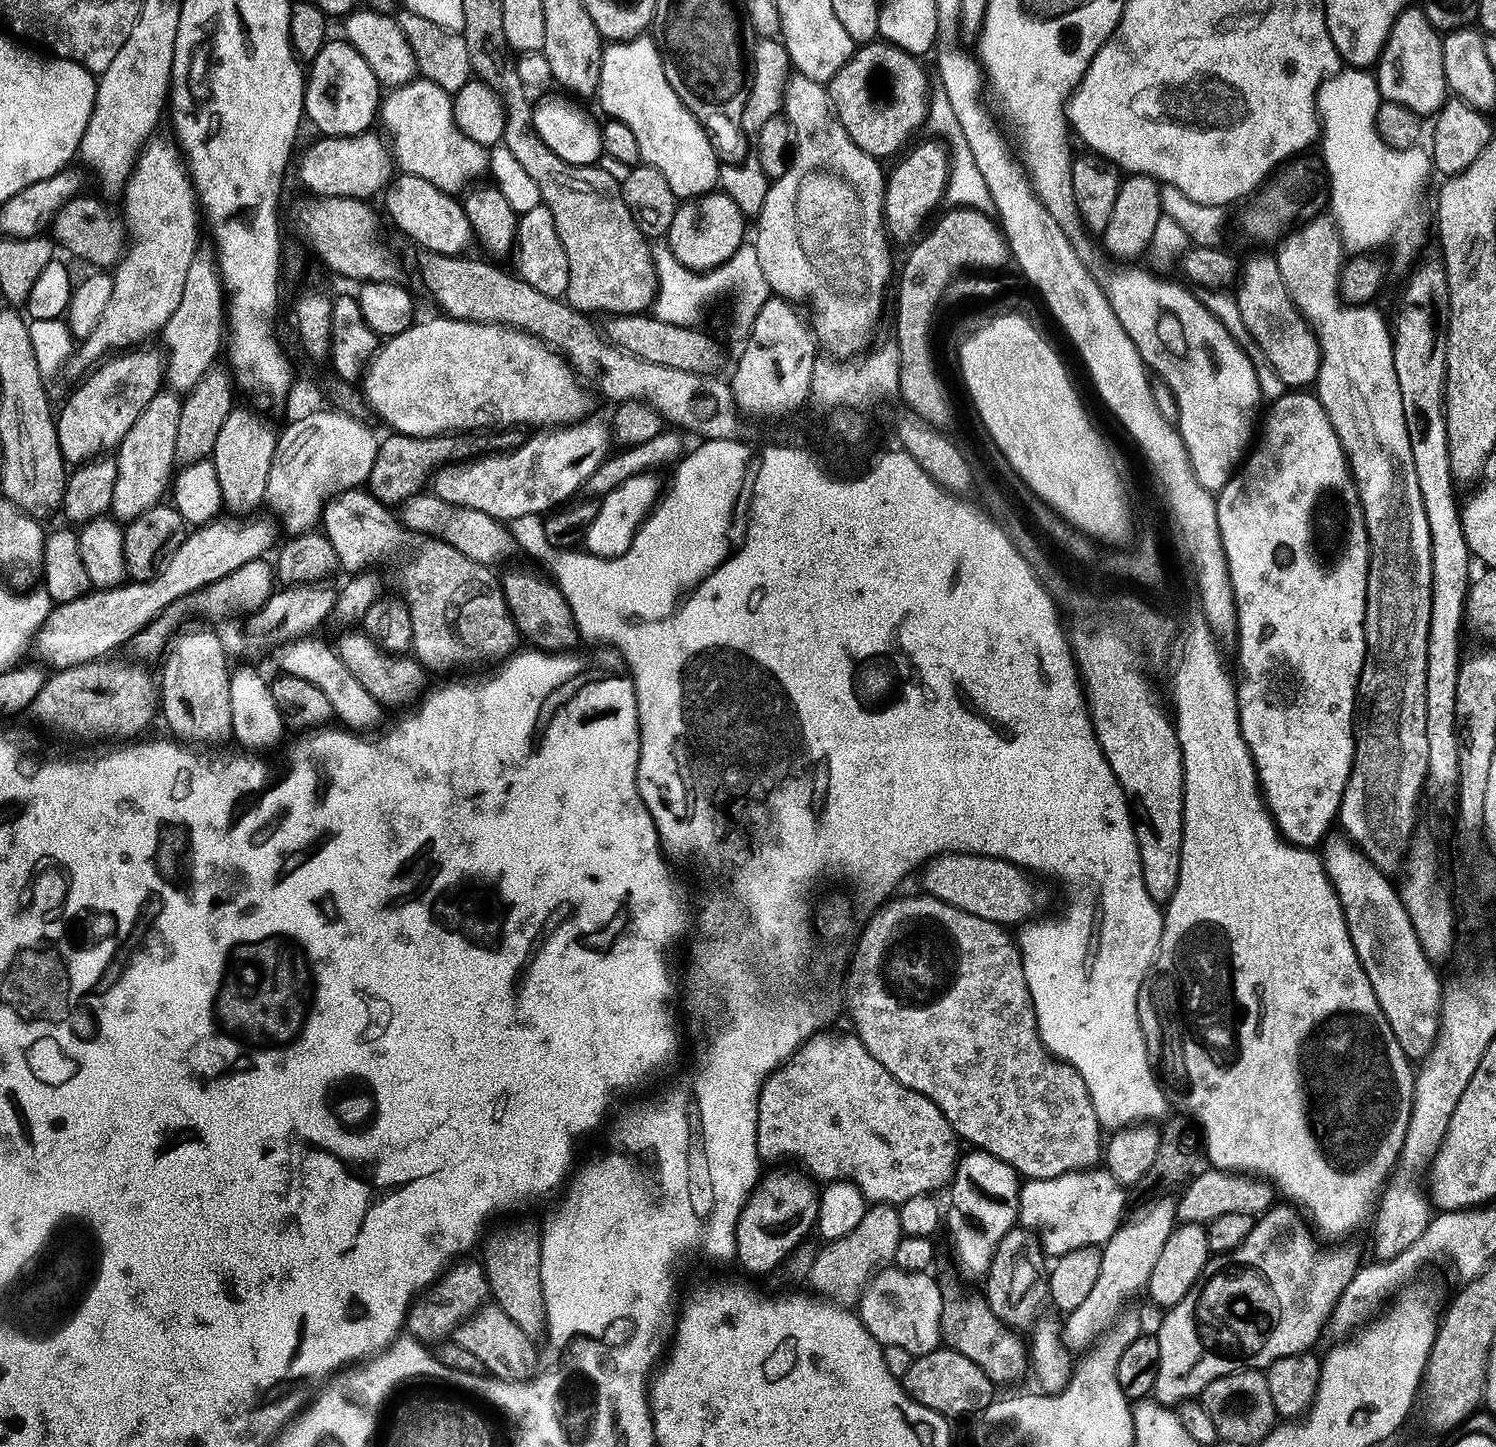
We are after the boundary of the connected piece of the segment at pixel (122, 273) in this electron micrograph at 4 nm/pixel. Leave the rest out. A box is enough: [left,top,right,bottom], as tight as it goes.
[68,138,200,374]

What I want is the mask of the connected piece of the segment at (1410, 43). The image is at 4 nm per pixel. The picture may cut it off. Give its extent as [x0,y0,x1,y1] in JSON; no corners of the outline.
[1374,6,1450,118]

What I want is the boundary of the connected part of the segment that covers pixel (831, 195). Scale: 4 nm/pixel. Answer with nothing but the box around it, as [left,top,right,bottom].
[754,88,894,358]

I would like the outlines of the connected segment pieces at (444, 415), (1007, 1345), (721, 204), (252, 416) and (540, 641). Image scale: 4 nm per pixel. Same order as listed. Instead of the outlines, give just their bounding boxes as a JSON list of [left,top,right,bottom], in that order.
[[362,314,589,436],[940,1291,1028,1385],[666,190,746,273],[210,407,277,514],[503,568,581,652]]

